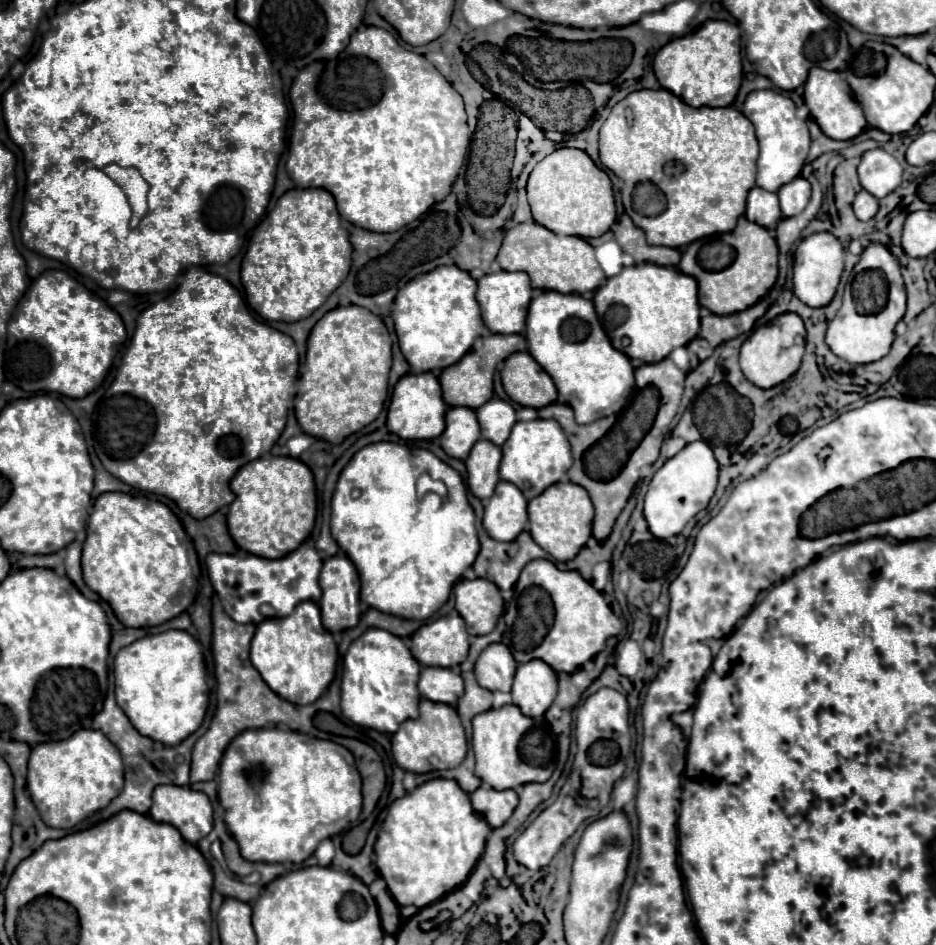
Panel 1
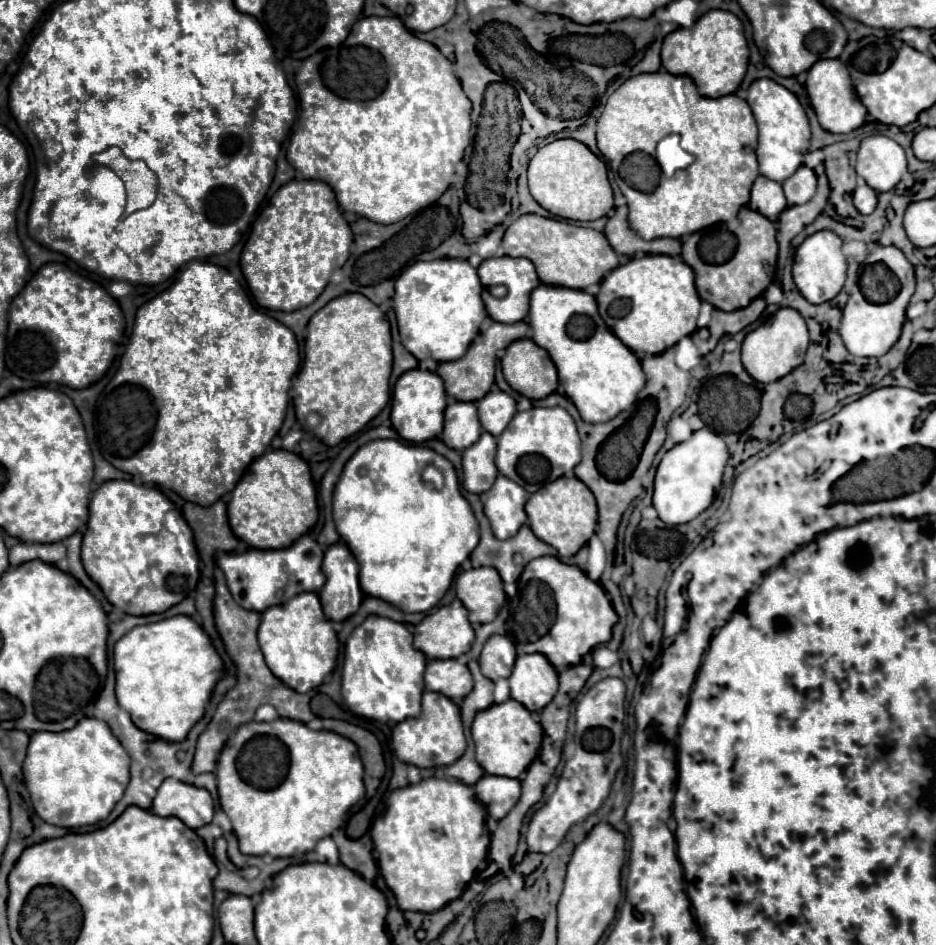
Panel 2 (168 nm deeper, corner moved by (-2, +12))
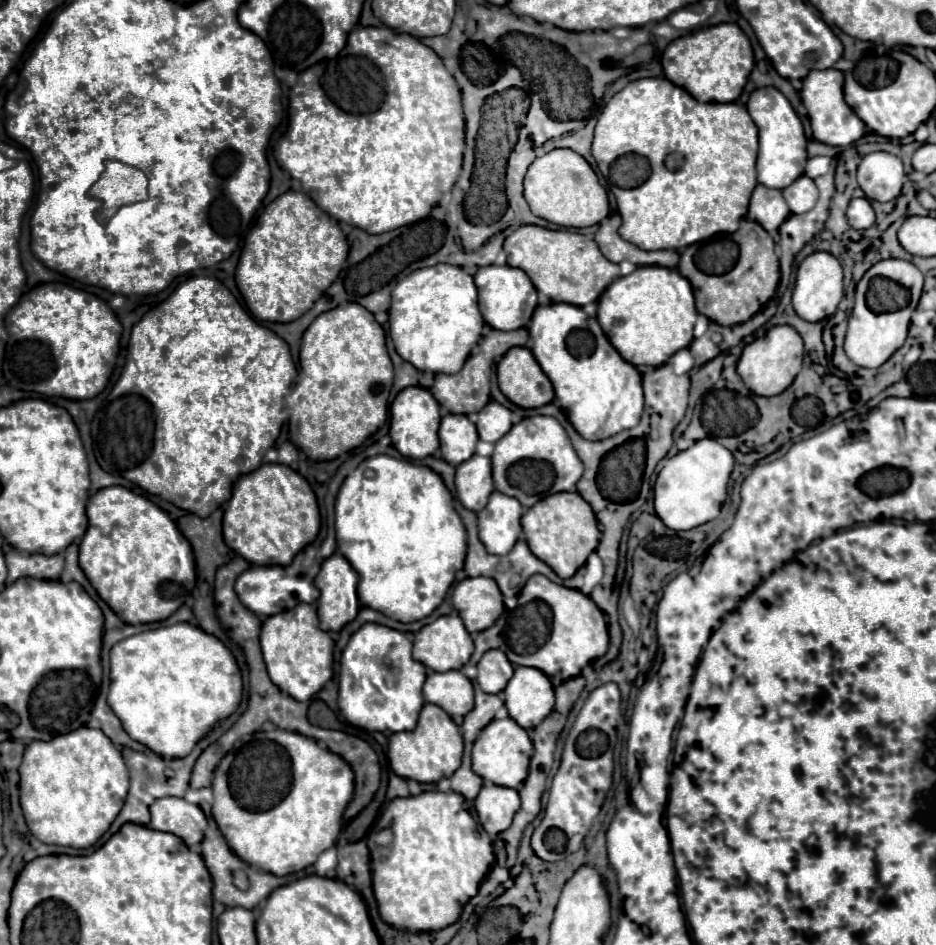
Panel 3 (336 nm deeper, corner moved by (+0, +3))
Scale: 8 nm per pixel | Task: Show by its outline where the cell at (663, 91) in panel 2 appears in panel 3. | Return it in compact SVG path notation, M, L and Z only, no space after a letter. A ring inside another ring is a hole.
M664 77L632 81L608 101L596 123L591 152L600 173L608 173L610 165L614 163L610 181L616 186L610 186L610 191L618 201L618 213L622 217L622 239L648 251L677 250L704 241L716 233L734 233L740 219L748 213L750 195L758 183L758 129L748 111L736 103L700 103L686 89L670 83ZM670 151L678 151L684 157L684 167L676 173L664 167L664 157Z

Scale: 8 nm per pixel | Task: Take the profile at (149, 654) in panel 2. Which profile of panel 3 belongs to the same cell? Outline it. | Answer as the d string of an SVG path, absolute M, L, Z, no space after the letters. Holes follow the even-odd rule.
M176 623L176 625L170 625L170 627L160 627L160 629L152 629L152 631L144 631L144 633L138 633L138 635L132 635L128 639L122 639L120 643L116 643L110 651L110 693L108 693L108 703L112 707L112 711L116 713L116 717L122 721L124 725L124 731L138 743L146 745L148 749L152 749L154 753L158 755L164 755L164 757L186 757L194 745L224 717L228 717L230 713L234 713L234 709L238 707L240 703L240 697L242 697L242 675L240 675L240 669L232 657L232 653L226 649L226 645L222 641L218 641L216 637L204 633L200 627L194 627L190 623Z

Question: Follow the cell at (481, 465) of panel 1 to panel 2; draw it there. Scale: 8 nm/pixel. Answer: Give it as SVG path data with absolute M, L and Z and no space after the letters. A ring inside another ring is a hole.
M482 432L480 440L466 448L462 454L462 486L468 492L482 494L492 488L498 470L494 464L496 456L496 438L488 432Z

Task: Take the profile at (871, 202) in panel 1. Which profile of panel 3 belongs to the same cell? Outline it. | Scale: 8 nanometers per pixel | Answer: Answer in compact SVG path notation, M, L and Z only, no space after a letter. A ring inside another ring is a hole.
M866 197L850 201L846 215L854 229L868 229L874 223L874 209Z

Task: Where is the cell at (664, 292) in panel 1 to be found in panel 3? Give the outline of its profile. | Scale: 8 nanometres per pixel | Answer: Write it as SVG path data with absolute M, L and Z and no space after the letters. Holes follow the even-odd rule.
M660 265L638 267L634 273L612 281L612 285L602 293L596 313L596 319L614 349L636 367L660 367L676 351L688 347L696 317L698 313L690 281L676 269Z

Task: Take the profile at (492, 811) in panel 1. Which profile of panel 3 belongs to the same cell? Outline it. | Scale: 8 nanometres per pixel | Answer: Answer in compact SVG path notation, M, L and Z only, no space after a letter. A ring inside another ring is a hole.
M484 783L474 805L480 825L490 837L496 837L510 827L514 813L520 809L520 795L516 789Z

